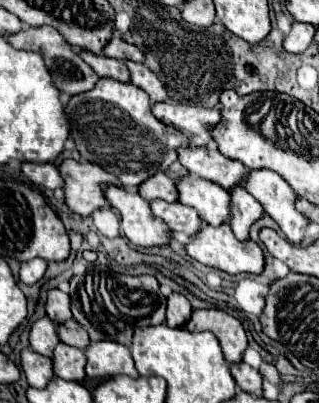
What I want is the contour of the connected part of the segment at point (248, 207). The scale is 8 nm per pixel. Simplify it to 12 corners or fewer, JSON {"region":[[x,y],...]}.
{"region":[[230,191],[230,227],[240,241],[266,215],[248,191]]}

